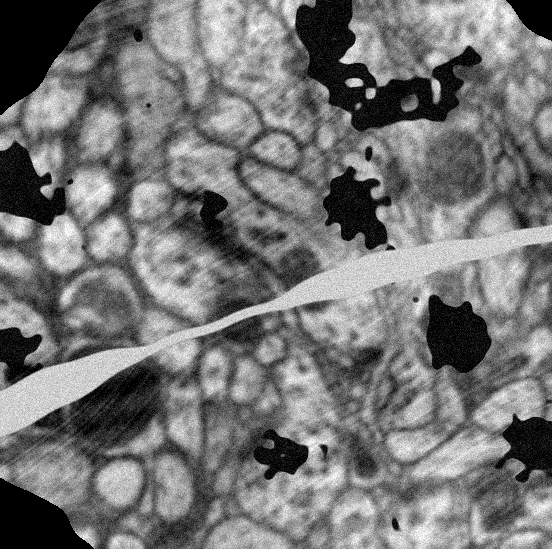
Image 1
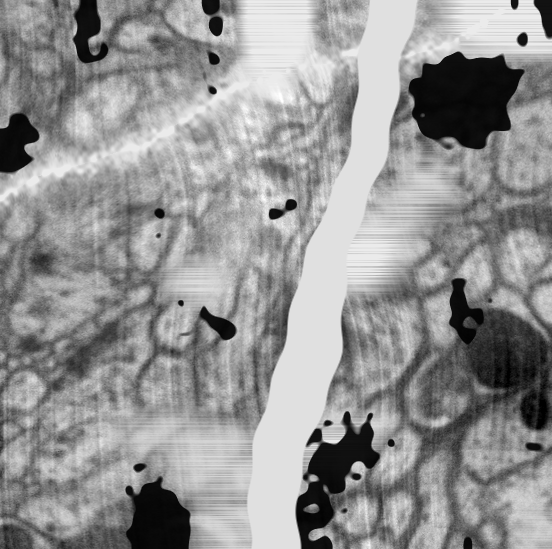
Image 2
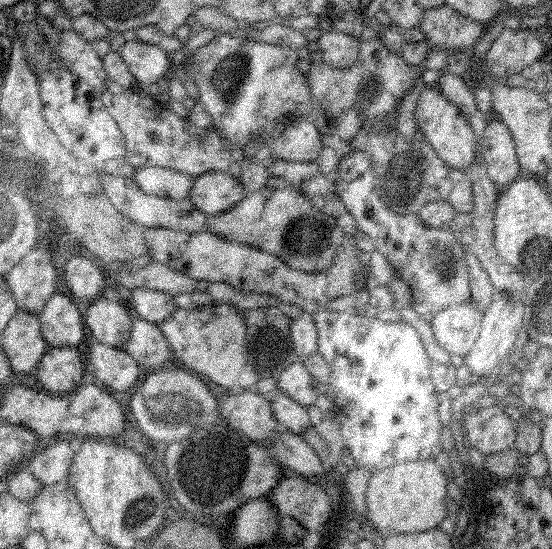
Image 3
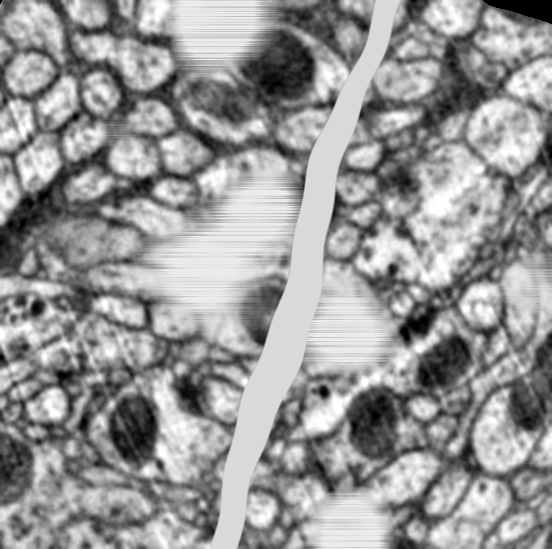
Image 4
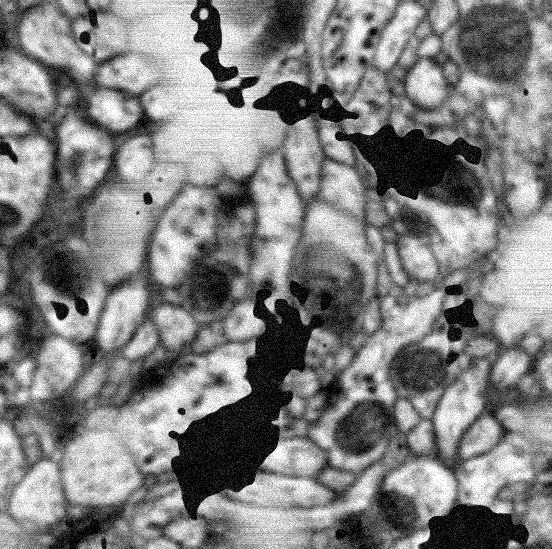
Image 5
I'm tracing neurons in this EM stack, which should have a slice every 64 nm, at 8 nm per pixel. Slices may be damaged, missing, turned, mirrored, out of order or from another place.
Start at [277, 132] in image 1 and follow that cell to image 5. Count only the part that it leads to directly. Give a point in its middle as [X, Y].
[342, 187]

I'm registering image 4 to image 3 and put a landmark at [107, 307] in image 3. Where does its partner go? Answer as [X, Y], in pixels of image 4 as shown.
[120, 171]

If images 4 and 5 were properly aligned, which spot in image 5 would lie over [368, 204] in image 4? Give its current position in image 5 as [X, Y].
[195, 345]

